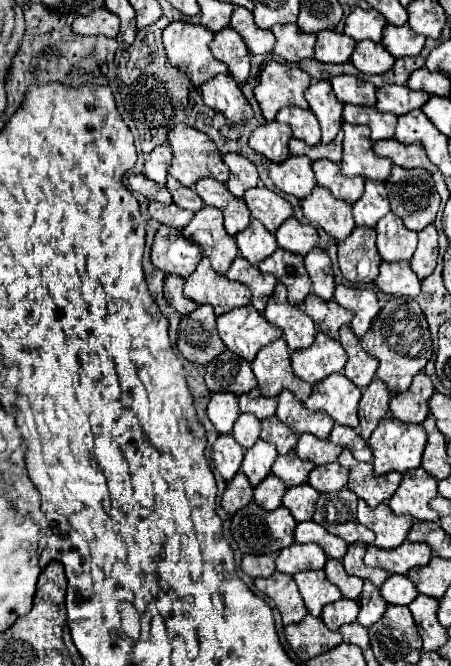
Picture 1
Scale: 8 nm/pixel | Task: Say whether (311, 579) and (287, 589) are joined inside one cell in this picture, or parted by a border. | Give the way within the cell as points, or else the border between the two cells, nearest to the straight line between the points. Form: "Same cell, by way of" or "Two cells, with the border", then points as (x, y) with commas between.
Two cells, with the border (293, 577), (295, 579), (295, 582), (297, 583), (299, 592), (303, 597), (308, 613)

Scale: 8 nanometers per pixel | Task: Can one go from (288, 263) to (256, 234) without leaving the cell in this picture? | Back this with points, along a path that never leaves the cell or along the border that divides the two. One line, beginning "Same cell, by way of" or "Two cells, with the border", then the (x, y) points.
Two cells, with the border (258, 265), (263, 260), (265, 260), (265, 258), (271, 256), (271, 254), (275, 252), (275, 250), (278, 250), (279, 248)

